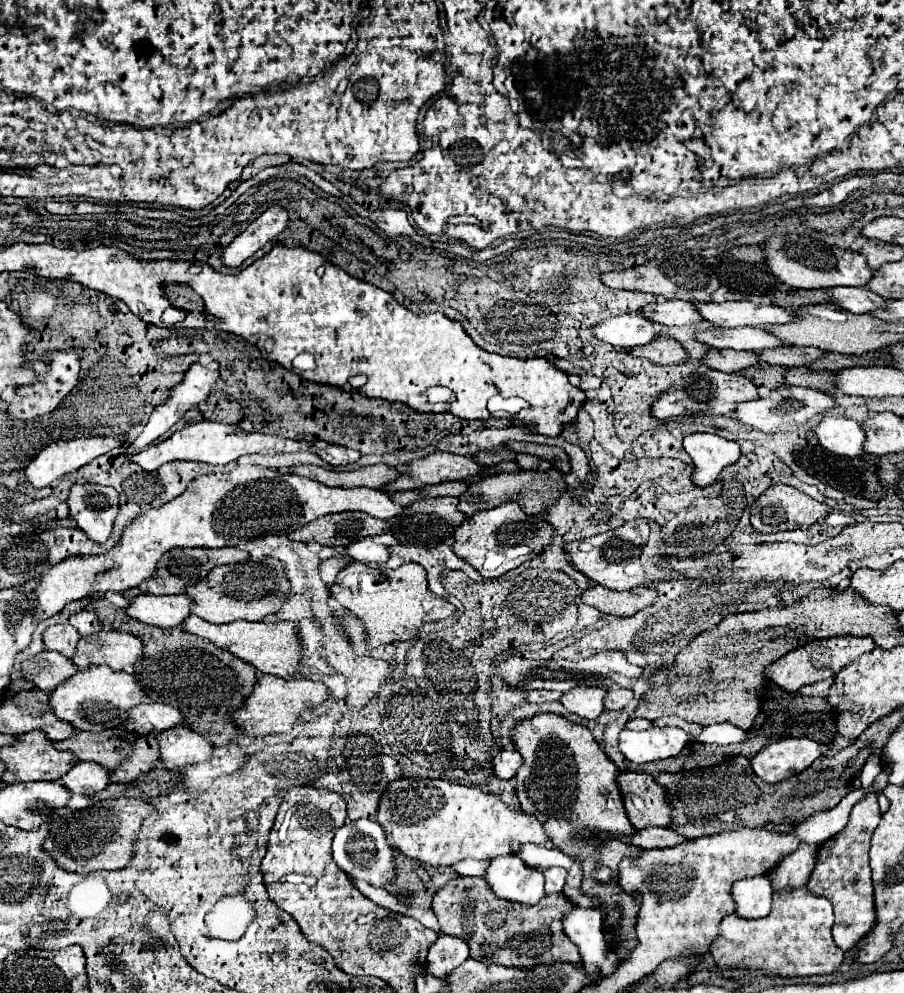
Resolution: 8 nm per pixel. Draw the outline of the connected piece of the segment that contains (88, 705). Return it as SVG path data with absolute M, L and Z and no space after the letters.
M107 665L79 671L51 693L51 709L59 719L73 723L77 731L93 733L121 725L127 719L127 711L143 701L147 701L147 693L143 691L141 683L137 683L137 677L125 671L117 673Z

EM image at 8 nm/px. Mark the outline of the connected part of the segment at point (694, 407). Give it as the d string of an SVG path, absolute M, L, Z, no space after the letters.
M701 369L693 375L687 375L687 379L681 379L673 387L669 387L661 395L661 399L653 405L653 415L657 419L669 419L679 415L729 415L735 411L737 403L751 401L751 399L759 399L759 393L757 393L757 385L745 375Z

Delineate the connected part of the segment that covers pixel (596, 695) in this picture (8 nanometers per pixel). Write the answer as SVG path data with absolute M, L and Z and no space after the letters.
M577 687L567 691L561 697L561 703L567 711L583 717L583 719L597 719L605 713L605 699L607 691L601 687Z

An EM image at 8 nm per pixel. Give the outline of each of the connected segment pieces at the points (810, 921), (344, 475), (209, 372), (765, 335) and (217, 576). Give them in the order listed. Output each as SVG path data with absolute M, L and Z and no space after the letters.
M799 887L773 895L771 913L763 919L743 919L727 915L719 925L719 935L711 945L715 965L723 971L745 971L769 977L803 977L833 973L841 967L845 953L831 937L833 907L825 897L817 897Z
M383 463L371 467L359 467L355 471L329 471L315 465L301 465L293 467L291 471L295 475L319 481L327 487L373 487L373 489L381 489L403 475L399 469Z
M215 361L209 363L209 365L201 365L201 363L189 365L189 369L183 373L183 379L181 379L175 387L167 389L167 397L165 397L159 405L155 405L155 409L151 411L149 423L145 425L143 433L125 449L125 455L139 453L139 451L143 451L149 443L153 443L153 441L157 441L159 437L163 437L177 421L181 421L181 419L185 417L185 413L187 413L189 409L201 405L201 403L209 397L209 393L211 393L211 391L215 389L215 385L217 385L217 379L219 379L219 365L217 365Z
M735 327L735 329L711 329L697 333L697 339L715 349L735 349L735 351L763 351L785 347L775 335L759 327Z
M263 559L259 563L231 563L213 569L203 581L187 587L187 595L195 601L191 613L199 615L209 623L231 623L237 619L245 621L261 621L267 615L277 613L285 601L289 599L291 583L285 577L283 561L279 559Z

